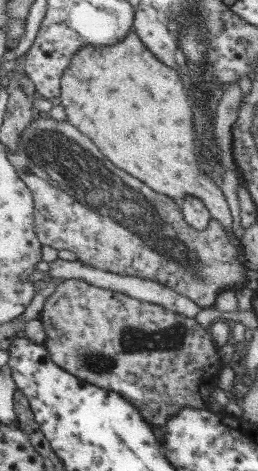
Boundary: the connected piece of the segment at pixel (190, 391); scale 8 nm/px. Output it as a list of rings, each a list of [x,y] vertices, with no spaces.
[[[76,278],[65,280],[56,287],[54,294],[49,296],[46,300],[44,308],[39,315],[39,319],[45,331],[48,333],[43,344],[52,352],[52,358],[56,364],[60,364],[60,366],[65,368],[69,373],[76,375],[79,379],[87,381],[87,383],[92,383],[93,385],[123,396],[125,400],[128,400],[137,410],[141,411],[141,415],[156,429],[167,426],[167,420],[177,414],[181,409],[187,407],[205,408],[213,401],[211,393],[213,393],[213,389],[218,387],[218,373],[225,364],[223,364],[219,357],[219,347],[216,345],[211,333],[207,331],[207,328],[201,327],[194,318],[190,318],[185,314],[169,311],[169,309],[165,309],[165,307],[161,305],[141,302],[140,300],[134,299],[132,296],[89,284],[85,279]]]

